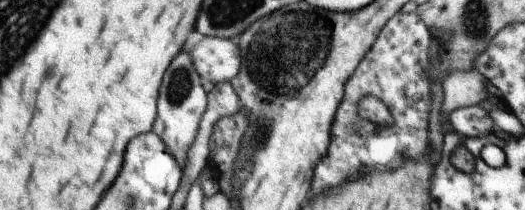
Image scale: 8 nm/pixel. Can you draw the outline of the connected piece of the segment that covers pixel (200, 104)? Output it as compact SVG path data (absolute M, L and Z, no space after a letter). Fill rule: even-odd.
M179 53L173 59L173 63L169 65L169 69L163 77L161 93L159 93L159 103L157 103L159 115L157 115L153 131L174 155L181 170L186 168L189 150L195 141L202 115L207 109L208 95L203 90L201 80L189 55Z

